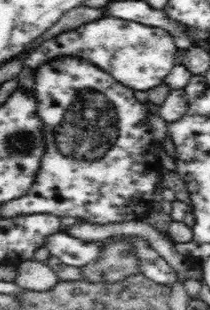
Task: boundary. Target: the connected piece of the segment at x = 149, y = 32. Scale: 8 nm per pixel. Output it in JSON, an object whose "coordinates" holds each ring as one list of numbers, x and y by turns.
{"coordinates":[[104,16,43,41,29,53,23,67,37,69,41,64,53,63,61,58,83,59,109,73,123,86,133,91,146,92,166,83,169,72,177,65,175,62,177,49,174,38,162,28]]}

